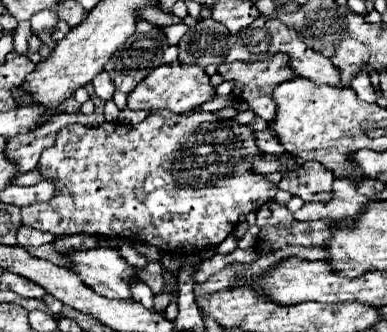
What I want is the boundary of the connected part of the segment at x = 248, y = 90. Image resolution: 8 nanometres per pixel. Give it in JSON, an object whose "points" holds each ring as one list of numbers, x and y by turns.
{"points":[[277,54,277,56,269,58,269,60,251,62,251,64,243,64,243,62,221,64,221,66,217,68,217,74,221,74,223,80,233,80,235,84,233,84,233,92,231,92,231,94,233,94,237,100,247,102,249,108,251,108,257,116,265,118,267,122,271,122,271,120,275,118,275,102,271,100,271,92,275,90,275,86,279,86,281,82,287,82,287,80,291,80,291,78,295,76,293,70,289,68,287,56,281,56,281,54]]}

